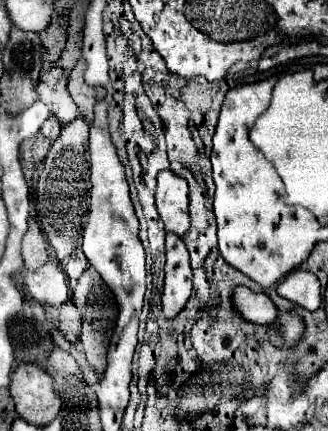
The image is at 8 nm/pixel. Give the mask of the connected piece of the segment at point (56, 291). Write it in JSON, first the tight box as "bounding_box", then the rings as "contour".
{"bounding_box":[25,258,69,306],"contour":[[[51,258],[41,268],[27,272],[25,284],[27,284],[29,294],[41,304],[59,306],[59,304],[67,302],[67,294],[69,294],[67,274],[61,270],[61,266],[55,258]]]}

